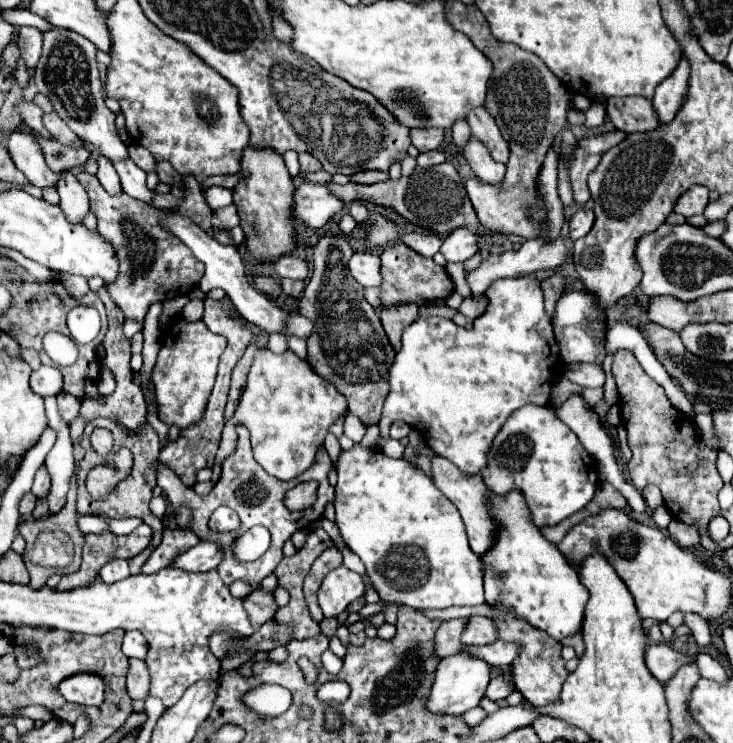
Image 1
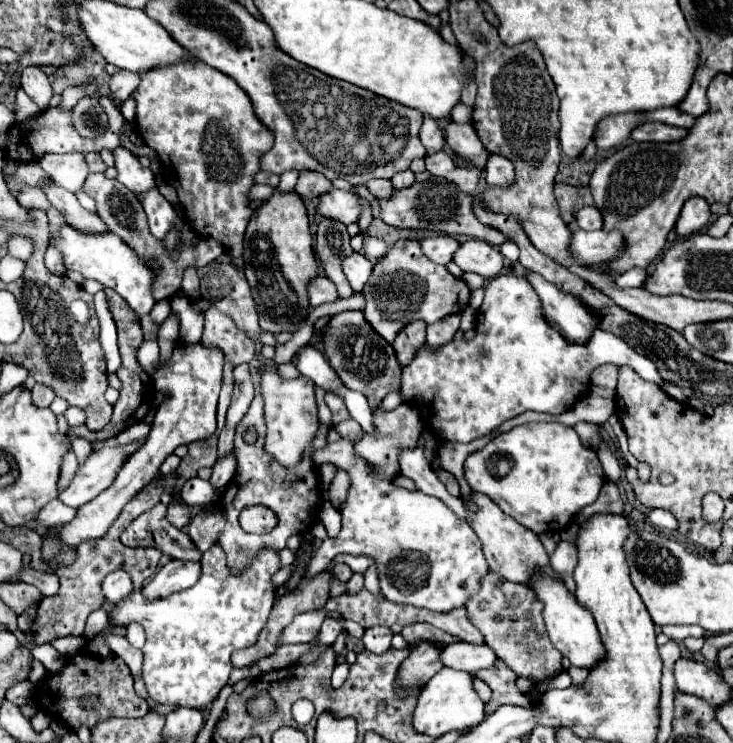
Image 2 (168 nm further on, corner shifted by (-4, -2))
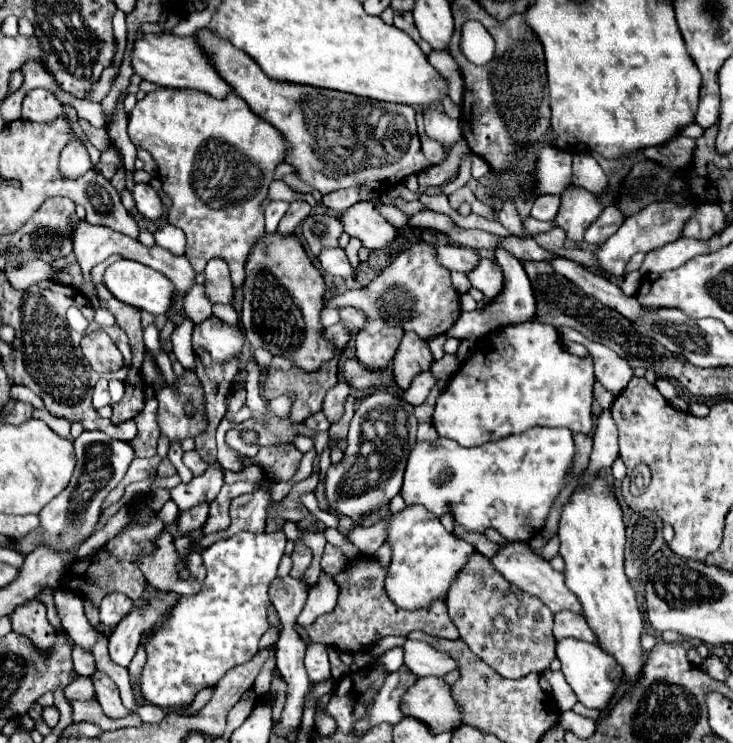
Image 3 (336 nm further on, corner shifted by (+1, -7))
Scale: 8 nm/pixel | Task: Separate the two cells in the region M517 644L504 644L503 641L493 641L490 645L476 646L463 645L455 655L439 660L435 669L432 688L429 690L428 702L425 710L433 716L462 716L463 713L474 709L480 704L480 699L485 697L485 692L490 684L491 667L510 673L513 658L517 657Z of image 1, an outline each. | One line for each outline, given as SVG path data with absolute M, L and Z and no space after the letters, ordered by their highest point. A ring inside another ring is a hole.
M497 640L490 645L463 645L460 651L465 656L485 661L485 664L509 674L512 660L517 657L518 646L517 644L504 644L503 641Z
M457 651L455 655L439 660L435 669L432 688L429 690L428 702L425 702L425 710L433 716L462 716L463 713L474 709L480 704L480 699L485 697L485 692L490 684L491 666L485 661L465 656Z

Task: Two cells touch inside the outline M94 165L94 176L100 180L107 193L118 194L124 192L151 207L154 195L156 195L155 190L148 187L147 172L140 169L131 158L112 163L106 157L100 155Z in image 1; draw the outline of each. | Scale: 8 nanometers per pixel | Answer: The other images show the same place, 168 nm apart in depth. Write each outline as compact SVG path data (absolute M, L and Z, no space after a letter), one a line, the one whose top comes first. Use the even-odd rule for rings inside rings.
M100 155L94 165L94 176L100 180L102 187L104 187L107 193L118 194L123 192L118 172L111 161L108 161L103 155Z
M131 158L113 164L118 172L123 192L151 207L156 193L148 187L147 172L140 169Z

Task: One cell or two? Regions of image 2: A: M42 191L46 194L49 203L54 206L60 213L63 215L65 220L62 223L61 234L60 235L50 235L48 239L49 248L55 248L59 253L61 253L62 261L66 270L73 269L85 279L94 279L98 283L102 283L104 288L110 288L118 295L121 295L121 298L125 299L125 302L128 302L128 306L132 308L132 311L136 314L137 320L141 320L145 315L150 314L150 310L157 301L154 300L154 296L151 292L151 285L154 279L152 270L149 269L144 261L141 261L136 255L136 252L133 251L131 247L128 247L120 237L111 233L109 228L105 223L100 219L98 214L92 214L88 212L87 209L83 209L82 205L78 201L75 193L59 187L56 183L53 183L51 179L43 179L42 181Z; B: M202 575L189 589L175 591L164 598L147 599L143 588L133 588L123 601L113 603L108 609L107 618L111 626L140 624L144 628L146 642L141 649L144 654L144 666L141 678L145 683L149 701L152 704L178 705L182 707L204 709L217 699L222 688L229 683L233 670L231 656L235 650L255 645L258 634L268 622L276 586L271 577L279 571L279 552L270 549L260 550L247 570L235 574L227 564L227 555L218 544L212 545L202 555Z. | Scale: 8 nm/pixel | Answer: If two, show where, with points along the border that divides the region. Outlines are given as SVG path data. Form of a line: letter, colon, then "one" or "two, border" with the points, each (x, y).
A: two, border (65, 222), (86, 233), (108, 231)
B: one

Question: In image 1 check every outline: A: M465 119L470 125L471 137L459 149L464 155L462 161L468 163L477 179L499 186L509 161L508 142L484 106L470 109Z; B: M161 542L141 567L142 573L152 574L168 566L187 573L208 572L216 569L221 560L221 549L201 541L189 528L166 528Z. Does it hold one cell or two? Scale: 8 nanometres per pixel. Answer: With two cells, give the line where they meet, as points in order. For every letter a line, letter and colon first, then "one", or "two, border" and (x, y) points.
A: two, border (471, 136), (474, 135), (484, 145), (494, 160), (506, 165)
B: two, border (200, 542), (182, 552), (170, 565)

